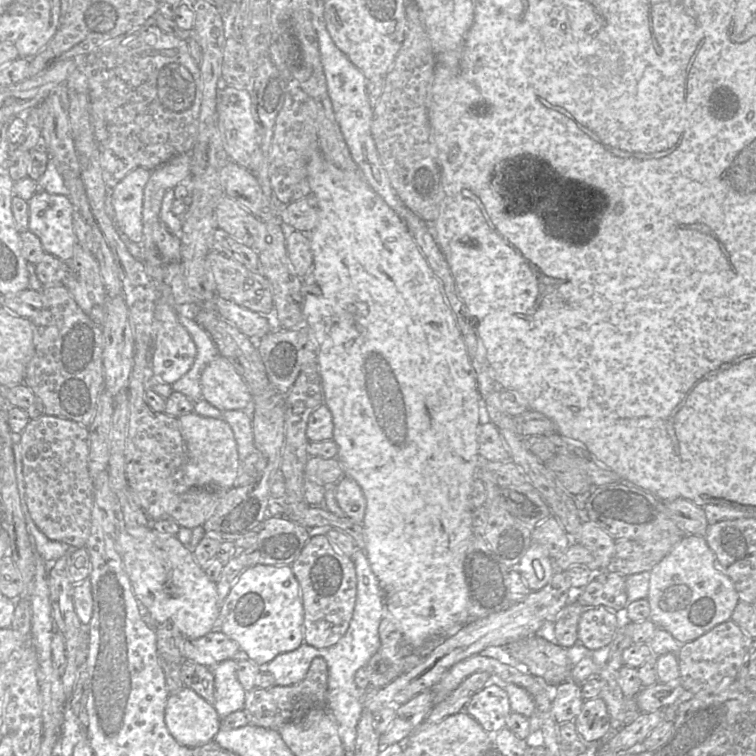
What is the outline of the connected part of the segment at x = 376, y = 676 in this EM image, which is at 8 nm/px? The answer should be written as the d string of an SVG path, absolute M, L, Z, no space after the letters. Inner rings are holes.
M382 618L379 625L379 638L381 642L379 649L365 666L369 679L369 689L381 689L390 684L403 673L403 657L408 653L415 653L404 643L402 633L390 618Z

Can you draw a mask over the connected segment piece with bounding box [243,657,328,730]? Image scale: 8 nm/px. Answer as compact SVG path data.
M317 657L311 662L306 677L299 683L289 686L275 684L265 689L255 687L246 691L243 711L250 725L279 730L286 723L299 719L308 711L326 706L327 687L327 663L323 658Z

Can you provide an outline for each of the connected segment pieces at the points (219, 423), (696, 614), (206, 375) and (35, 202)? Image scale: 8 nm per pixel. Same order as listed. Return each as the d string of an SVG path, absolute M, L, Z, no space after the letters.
M190 412L179 417L180 430L186 444L188 460L185 465L187 483L190 486L225 492L233 488L241 472L237 443L233 431L224 419L200 416Z
M685 535L685 537L650 571L648 602L650 620L669 632L680 644L691 642L710 631L715 626L731 619L740 601L732 580L718 567L714 552L705 537Z
M221 355L206 366L200 382L202 399L221 412L251 407L253 395L248 385L233 364Z
M38 189L27 202L28 230L39 238L45 253L67 263L76 245L74 207L69 197Z

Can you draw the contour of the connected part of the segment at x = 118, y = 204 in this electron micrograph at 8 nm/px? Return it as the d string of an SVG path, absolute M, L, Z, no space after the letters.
M135 168L109 190L117 229L136 244L143 242L143 193L150 174L145 168Z

